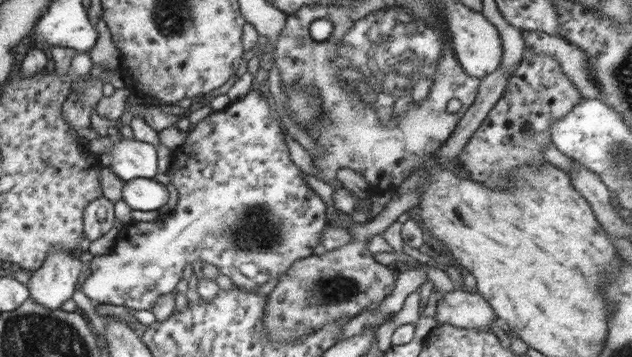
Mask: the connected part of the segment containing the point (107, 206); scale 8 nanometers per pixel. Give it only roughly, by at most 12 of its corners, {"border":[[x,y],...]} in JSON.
{"border":[[104,196],[84,209],[92,242],[113,227],[115,205]]}

